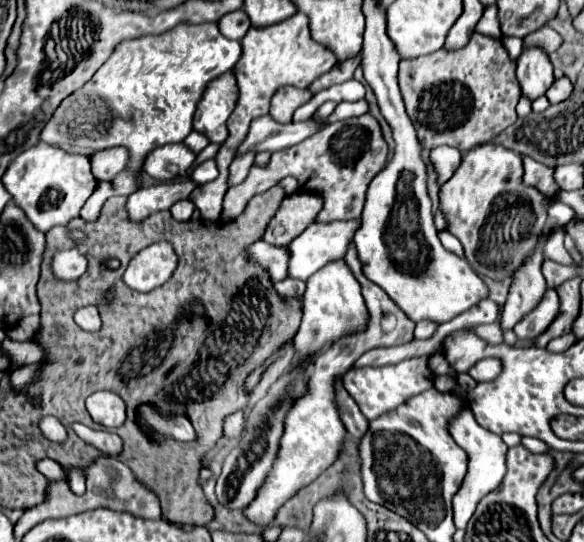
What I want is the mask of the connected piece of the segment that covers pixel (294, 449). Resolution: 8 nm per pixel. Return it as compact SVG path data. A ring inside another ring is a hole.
M354 244L346 252L344 262L346 262L346 266L352 270L352 274L356 276L356 280L362 286L362 296L364 296L368 312L370 312L370 322L368 322L366 332L360 332L360 334L344 338L342 342L338 342L332 348L328 348L328 352L324 352L316 360L314 370L312 370L310 380L308 380L308 394L304 394L304 398L298 398L294 402L294 406L290 408L290 412L286 414L284 434L282 434L282 440L280 440L280 452L278 452L278 458L274 462L274 468L270 470L270 474L268 474L264 486L258 490L256 498L246 508L246 516L258 526L270 524L274 514L276 514L276 510L290 496L294 496L308 482L316 480L338 458L338 454L340 454L340 450L344 446L344 440L346 440L346 428L344 428L344 424L340 420L340 410L338 410L338 404L336 404L336 382L342 380L342 376L354 366L354 362L366 350L372 350L372 344L396 346L396 344L410 342L414 338L412 336L414 322L408 316L404 316L394 302L390 302L388 294L384 294L384 290L380 290L380 286L376 286L374 282L370 282L362 274L362 266L360 266L360 260L356 256L356 246ZM386 314L394 314L396 316L396 326L390 332L384 332L382 324L380 324L382 316L386 316Z

